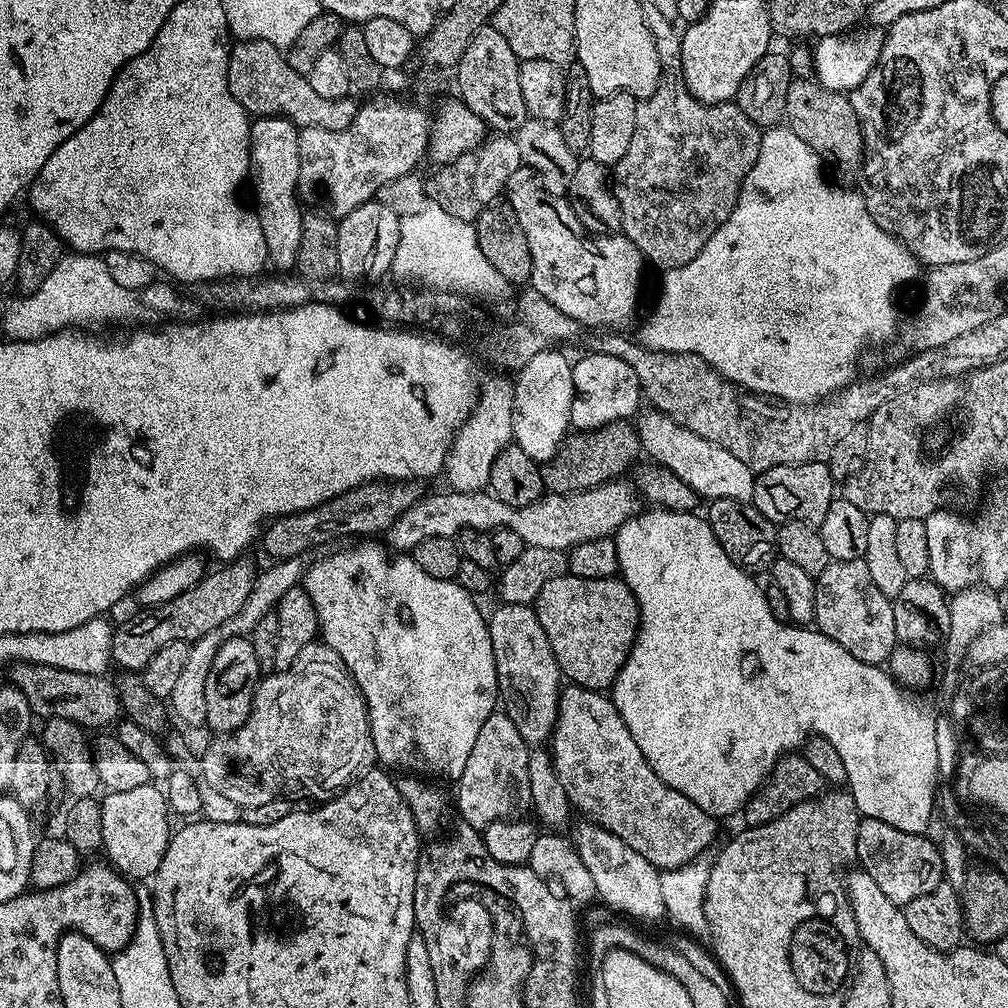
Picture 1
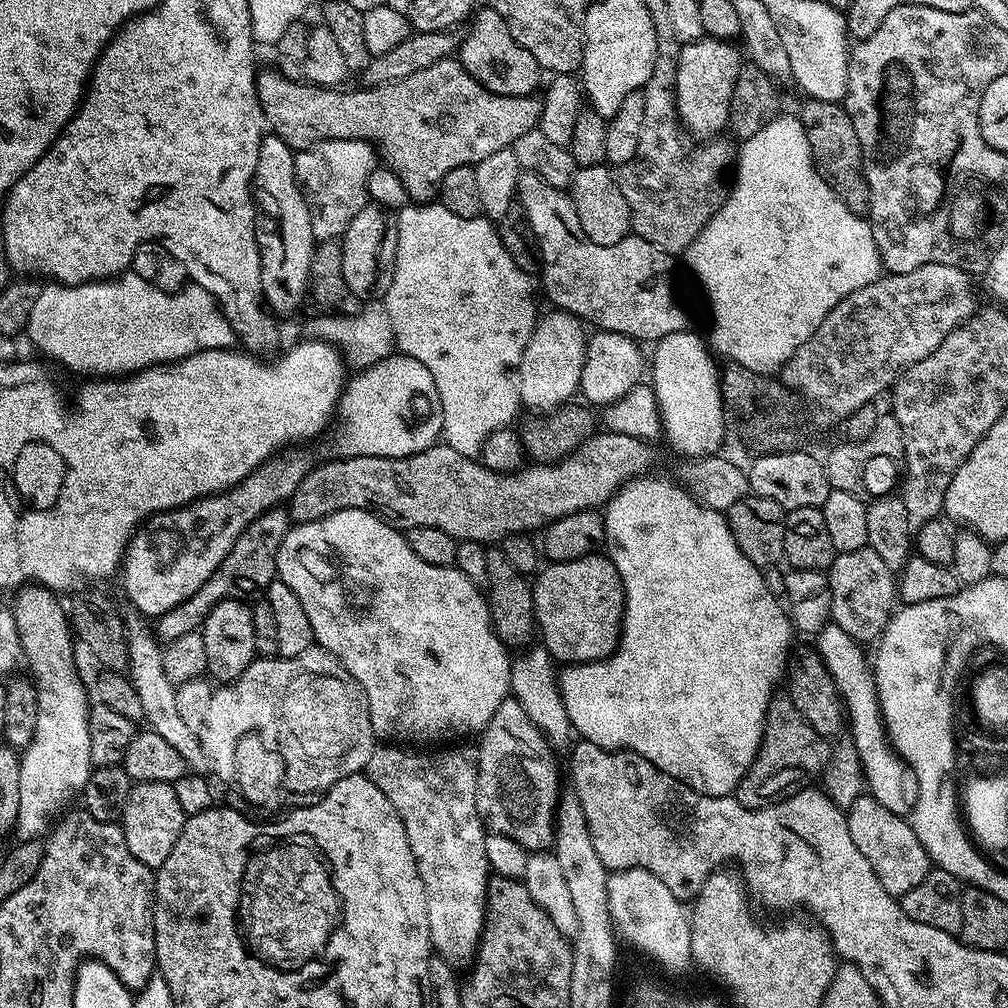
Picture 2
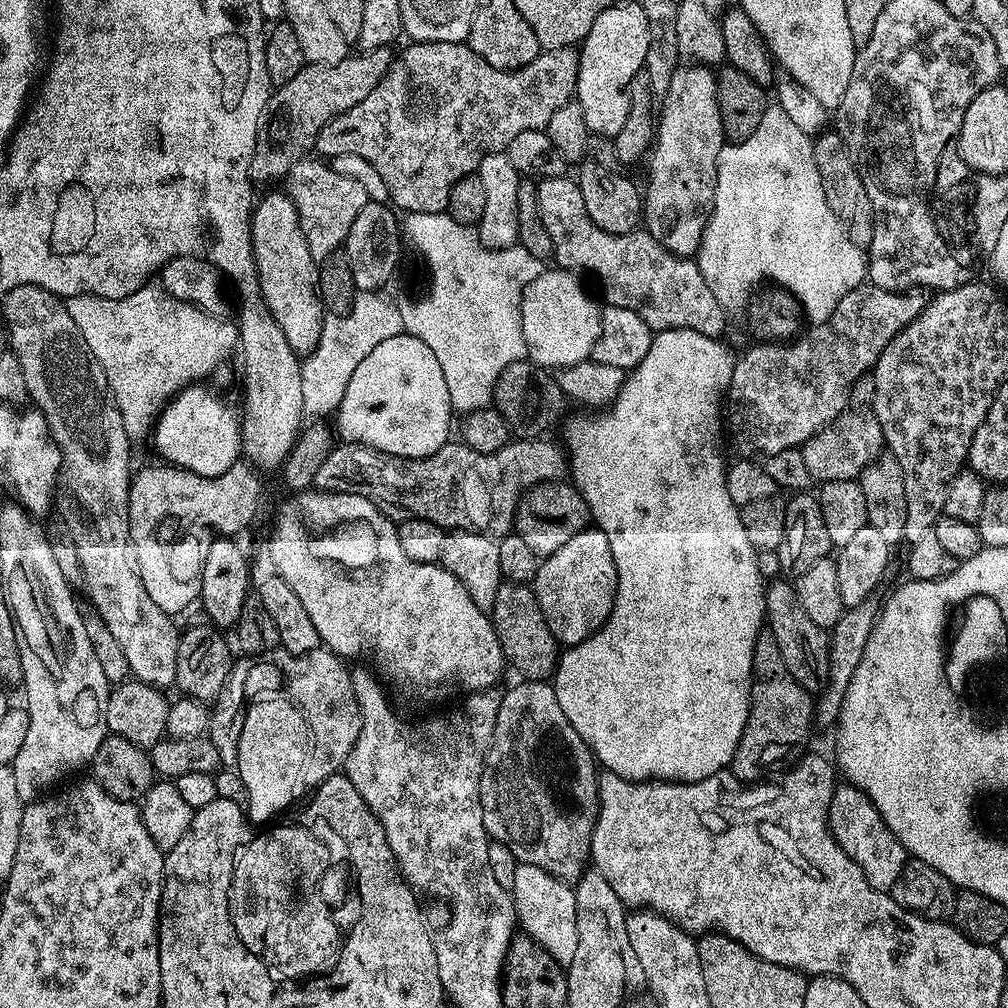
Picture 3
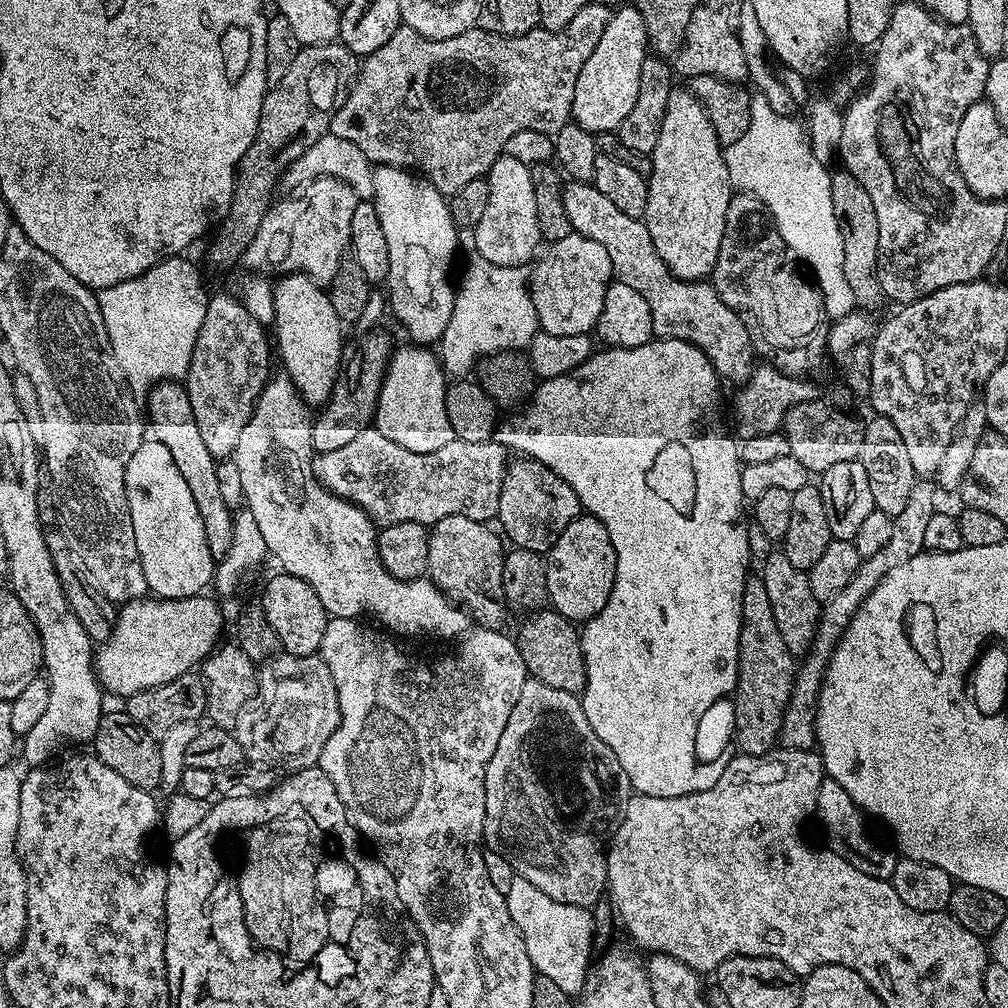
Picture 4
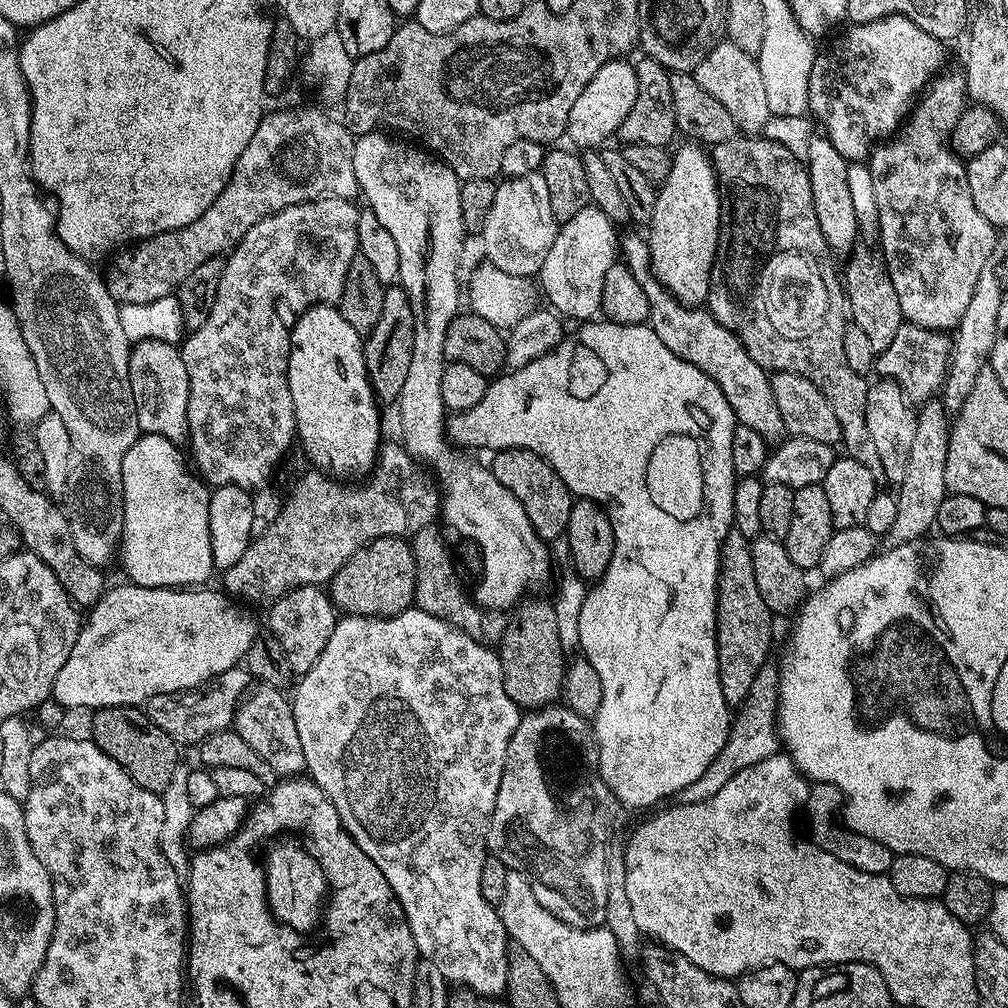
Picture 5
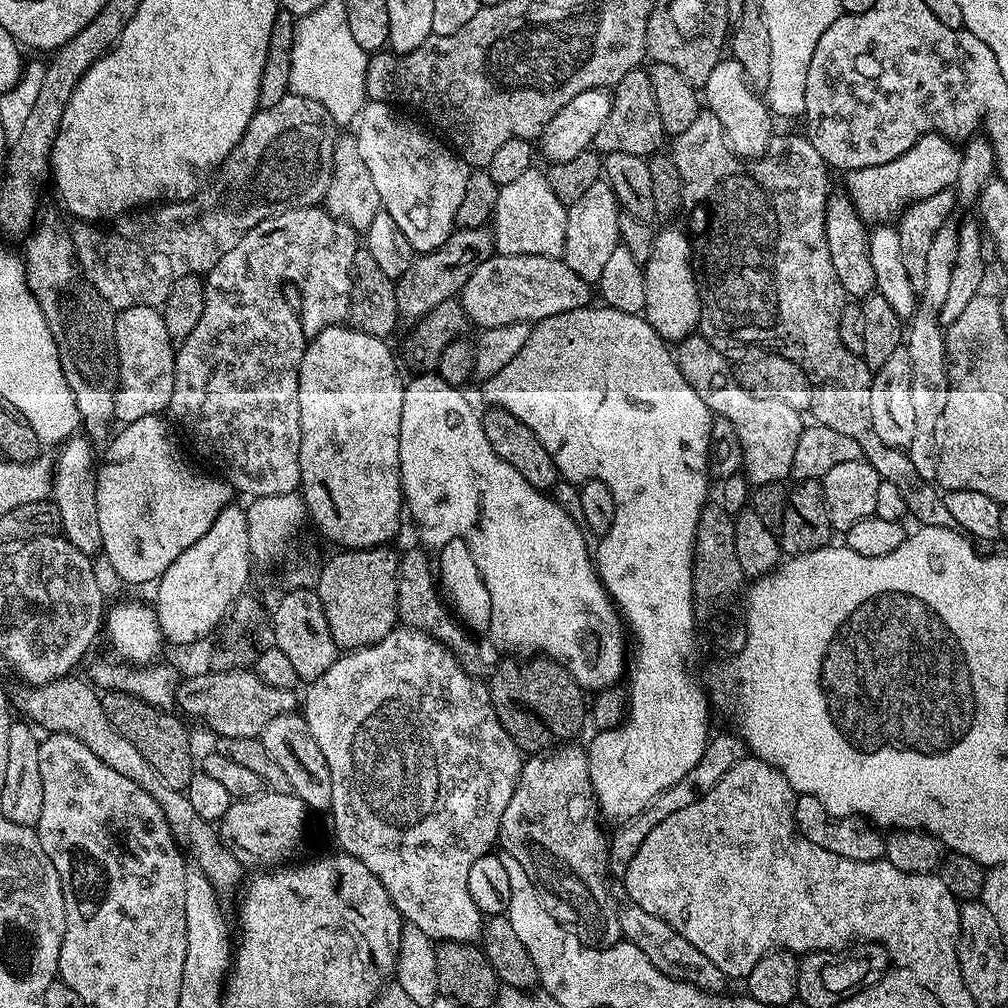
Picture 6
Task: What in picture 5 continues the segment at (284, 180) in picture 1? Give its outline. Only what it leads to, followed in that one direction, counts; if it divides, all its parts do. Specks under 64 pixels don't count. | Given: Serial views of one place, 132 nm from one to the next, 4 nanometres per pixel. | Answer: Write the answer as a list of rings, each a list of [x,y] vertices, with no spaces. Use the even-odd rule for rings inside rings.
[[[315,304],[313,308],[305,308],[303,312],[296,317],[295,324],[290,328],[290,354],[288,355],[288,381],[290,382],[290,398],[294,402],[294,418],[296,419],[296,440],[300,448],[304,451],[304,456],[309,460],[311,467],[317,472],[325,473],[333,478],[342,478],[346,476],[363,477],[371,471],[372,464],[375,463],[375,457],[380,452],[382,437],[380,437],[380,408],[381,405],[375,398],[375,393],[371,390],[371,384],[368,381],[368,371],[364,362],[364,349],[362,347],[362,336],[342,318],[339,307],[330,304]]]

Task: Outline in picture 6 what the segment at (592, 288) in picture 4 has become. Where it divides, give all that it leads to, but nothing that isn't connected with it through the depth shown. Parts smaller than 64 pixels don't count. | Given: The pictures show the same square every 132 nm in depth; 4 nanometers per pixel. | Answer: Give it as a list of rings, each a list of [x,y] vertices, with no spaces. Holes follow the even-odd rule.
[[[601,178],[578,198],[578,202],[567,205],[568,221],[566,222],[566,242],[564,243],[563,262],[578,274],[578,278],[589,282],[599,281],[602,270],[610,254],[621,243],[619,220],[622,215],[620,204],[607,179]]]

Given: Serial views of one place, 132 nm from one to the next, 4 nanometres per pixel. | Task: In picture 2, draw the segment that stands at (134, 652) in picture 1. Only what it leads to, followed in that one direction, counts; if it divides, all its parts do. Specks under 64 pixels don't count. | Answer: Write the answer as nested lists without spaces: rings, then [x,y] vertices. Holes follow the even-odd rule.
[[[284,506],[271,508],[258,518],[254,518],[254,522],[250,522],[248,529],[238,534],[238,542],[230,546],[218,570],[214,570],[214,574],[210,574],[210,578],[202,582],[199,590],[190,598],[186,598],[186,602],[174,606],[174,610],[155,617],[154,635],[156,639],[167,645],[174,642],[174,638],[182,638],[182,634],[197,631],[203,625],[206,614],[210,614],[210,610],[214,610],[218,602],[267,593],[270,582],[277,579],[276,559],[278,550],[282,546],[282,538],[286,538],[288,529],[293,523],[289,509]]]

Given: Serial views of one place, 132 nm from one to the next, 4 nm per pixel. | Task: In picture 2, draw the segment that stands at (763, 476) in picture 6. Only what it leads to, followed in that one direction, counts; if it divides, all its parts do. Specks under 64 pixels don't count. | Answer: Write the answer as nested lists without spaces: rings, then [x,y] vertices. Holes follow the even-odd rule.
[[[521,171],[518,182],[516,183],[516,195],[518,197],[519,207],[524,213],[524,217],[530,222],[530,226],[534,230],[536,235],[536,241],[540,247],[540,267],[539,271],[544,272],[544,288],[542,284],[542,292],[549,296],[553,300],[555,307],[564,312],[571,313],[572,316],[580,317],[581,321],[587,322],[589,325],[595,326],[597,329],[606,332],[618,332],[623,336],[629,336],[631,340],[637,342],[655,342],[666,338],[670,334],[678,334],[685,331],[689,327],[688,324],[688,312],[682,305],[676,301],[676,292],[672,289],[672,260],[673,257],[669,253],[663,252],[658,246],[654,246],[654,242],[646,242],[646,238],[637,236],[635,234],[629,234],[626,238],[622,238],[622,242],[614,242],[614,246],[598,246],[594,242],[590,242],[585,236],[582,226],[578,222],[578,214],[574,210],[574,202],[571,195],[563,188],[555,188],[550,186],[546,182],[542,182],[542,178],[538,178],[534,174],[530,174],[526,171]]]

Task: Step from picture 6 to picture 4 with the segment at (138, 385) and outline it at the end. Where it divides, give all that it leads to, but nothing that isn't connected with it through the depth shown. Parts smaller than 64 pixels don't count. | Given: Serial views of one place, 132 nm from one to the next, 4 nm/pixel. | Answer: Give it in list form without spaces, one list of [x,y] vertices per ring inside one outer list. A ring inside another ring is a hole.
[[[161,382],[146,393],[146,400],[148,400],[146,424],[150,429],[151,439],[162,442],[162,446],[170,450],[174,466],[178,466],[186,486],[190,486],[190,494],[194,494],[198,514],[202,514],[202,526],[206,530],[206,546],[210,546],[210,554],[213,558],[227,557],[234,548],[232,544],[234,514],[228,510],[230,502],[222,498],[222,488],[218,486],[216,469],[218,460],[210,454],[201,432],[198,431],[198,422],[194,422],[194,409],[190,407],[187,391],[179,383]]]

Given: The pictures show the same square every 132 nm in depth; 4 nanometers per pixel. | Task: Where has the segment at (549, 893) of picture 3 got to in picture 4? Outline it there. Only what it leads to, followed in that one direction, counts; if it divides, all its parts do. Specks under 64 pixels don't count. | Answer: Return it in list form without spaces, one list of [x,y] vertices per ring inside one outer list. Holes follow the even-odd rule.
[[[518,875],[510,882],[506,899],[510,918],[514,918],[514,926],[518,926],[522,942],[526,942],[526,954],[530,954],[533,969],[539,975],[550,978],[550,982],[554,982],[554,986],[558,986],[558,990],[567,996],[579,997],[583,993],[584,980],[588,977],[590,961],[593,959],[593,913],[566,902],[554,902],[550,894],[542,894],[538,886],[533,886]]]

